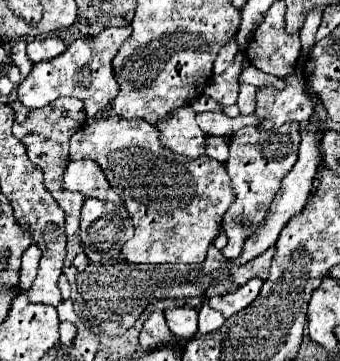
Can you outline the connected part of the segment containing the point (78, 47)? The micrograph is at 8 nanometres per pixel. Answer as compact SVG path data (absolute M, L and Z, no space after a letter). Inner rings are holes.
M131 26L123 28L105 28L97 36L79 38L69 48L53 60L45 60L33 66L29 76L17 86L19 102L25 108L43 108L53 102L53 98L61 96L75 96L81 98L85 104L85 112L93 118L97 112L105 110L107 104L113 100L115 92L119 92L117 80L113 76L111 60L117 54L119 46L131 36Z

